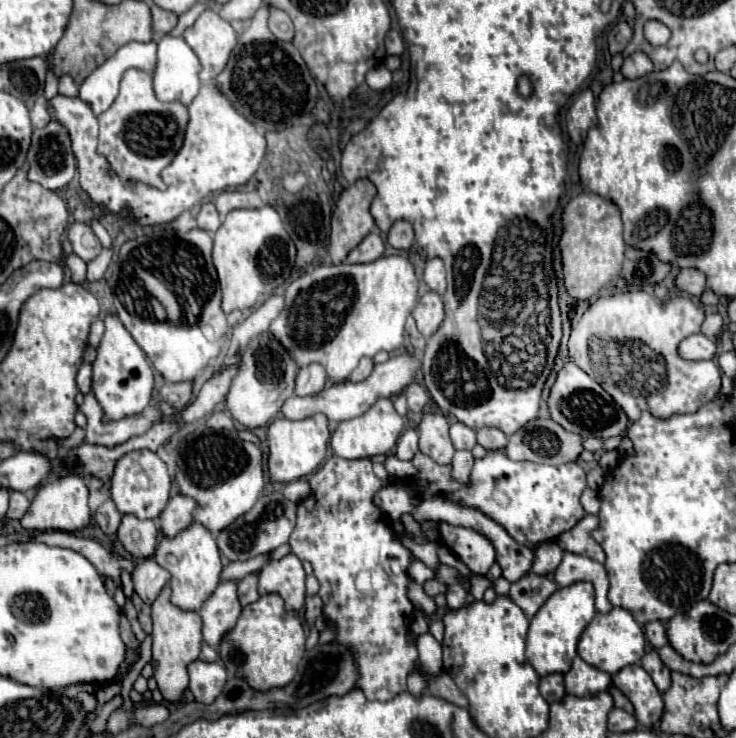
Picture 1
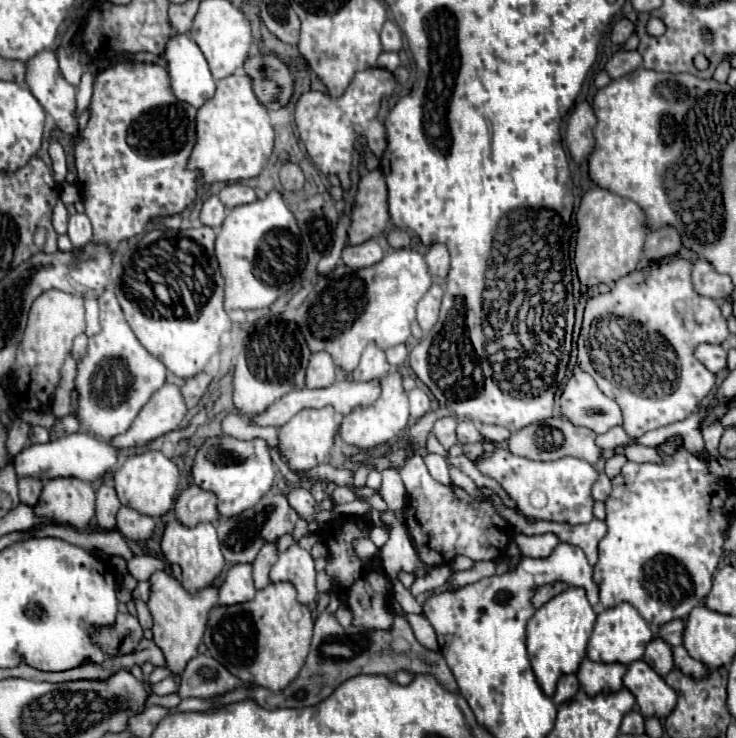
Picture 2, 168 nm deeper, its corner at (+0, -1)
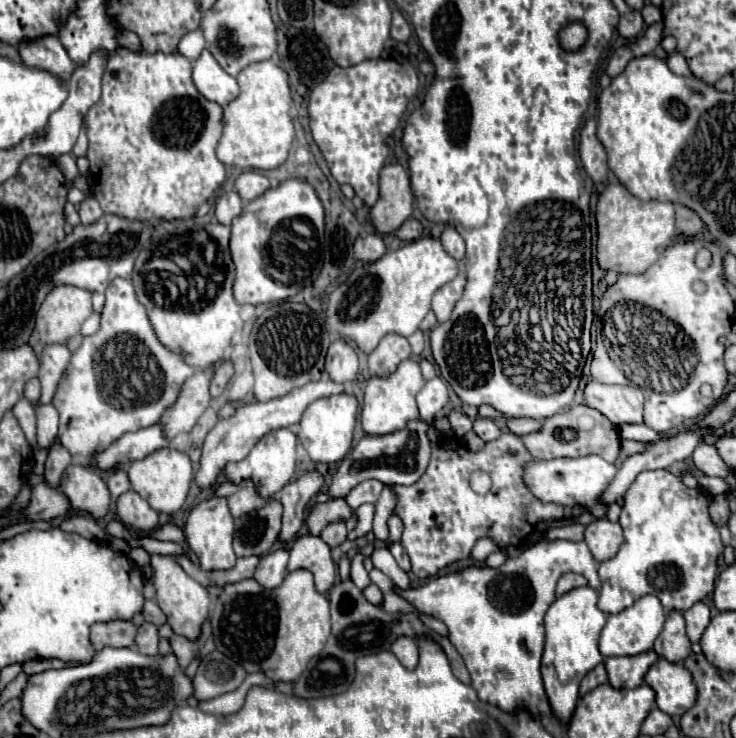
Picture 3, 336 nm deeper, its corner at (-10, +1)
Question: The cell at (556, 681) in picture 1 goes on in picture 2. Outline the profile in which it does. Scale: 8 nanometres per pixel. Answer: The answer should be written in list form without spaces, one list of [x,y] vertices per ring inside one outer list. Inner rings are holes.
[[[566,674],[558,680],[558,688],[556,688],[556,694],[554,694],[554,704],[562,704],[562,702],[568,702],[576,692],[580,690],[580,682],[578,682],[578,676],[576,674]]]

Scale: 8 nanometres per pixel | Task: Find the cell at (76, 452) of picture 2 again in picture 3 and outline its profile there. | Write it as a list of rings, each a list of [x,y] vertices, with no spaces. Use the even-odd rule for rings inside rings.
[[[154,424],[150,428],[124,434],[122,438],[112,442],[112,446],[108,446],[108,450],[100,450],[100,454],[94,454],[92,462],[100,470],[112,470],[126,462],[140,460],[164,446],[166,446],[166,438],[162,436],[160,424]]]

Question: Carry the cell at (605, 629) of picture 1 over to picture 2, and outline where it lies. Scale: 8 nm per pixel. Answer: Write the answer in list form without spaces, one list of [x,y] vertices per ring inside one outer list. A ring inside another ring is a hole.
[[[618,604],[614,608],[608,608],[598,614],[594,632],[588,642],[588,658],[594,662],[620,662],[620,664],[632,664],[636,660],[642,660],[646,644],[652,640],[654,632],[650,624],[640,616],[640,612],[632,604]]]

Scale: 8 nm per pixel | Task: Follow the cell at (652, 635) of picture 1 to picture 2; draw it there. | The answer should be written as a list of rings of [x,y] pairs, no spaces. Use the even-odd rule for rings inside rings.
[[[672,620],[670,624],[664,624],[660,628],[660,636],[670,644],[670,646],[680,646],[682,644],[682,634],[684,634],[684,620]]]

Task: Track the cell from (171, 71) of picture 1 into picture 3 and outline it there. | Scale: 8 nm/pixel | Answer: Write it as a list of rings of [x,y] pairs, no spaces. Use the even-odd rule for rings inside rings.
[[[202,50],[200,58],[194,62],[192,80],[204,98],[220,106],[226,106],[238,96],[236,78],[226,74],[208,50]]]

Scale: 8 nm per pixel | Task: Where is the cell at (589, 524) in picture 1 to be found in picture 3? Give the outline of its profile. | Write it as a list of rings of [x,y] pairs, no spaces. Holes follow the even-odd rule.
[[[600,518],[586,526],[584,542],[588,544],[592,556],[598,562],[610,560],[616,556],[620,544],[622,544],[622,528],[618,522],[610,522],[608,518]]]

